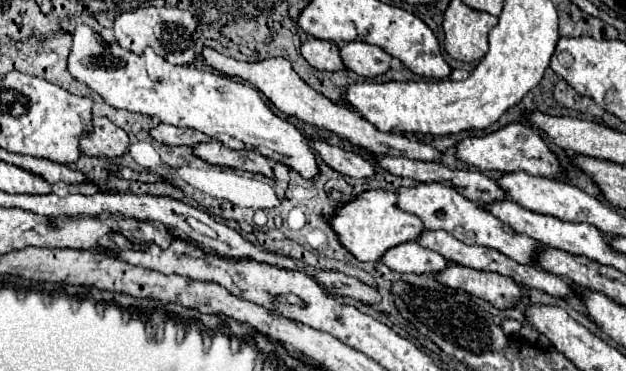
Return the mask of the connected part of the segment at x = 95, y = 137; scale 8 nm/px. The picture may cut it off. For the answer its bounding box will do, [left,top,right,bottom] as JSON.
[80,117,130,157]

